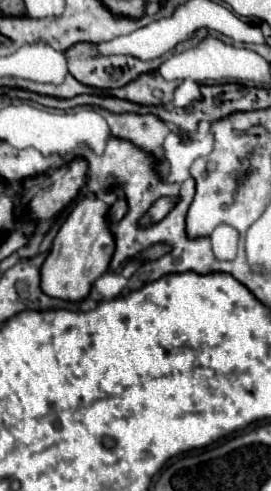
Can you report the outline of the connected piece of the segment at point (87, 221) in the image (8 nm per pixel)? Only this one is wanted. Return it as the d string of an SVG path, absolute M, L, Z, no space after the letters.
M79 197L61 225L51 253L41 267L41 291L49 297L59 297L63 301L81 301L89 295L93 281L107 273L115 243L107 223L107 205L99 197Z

